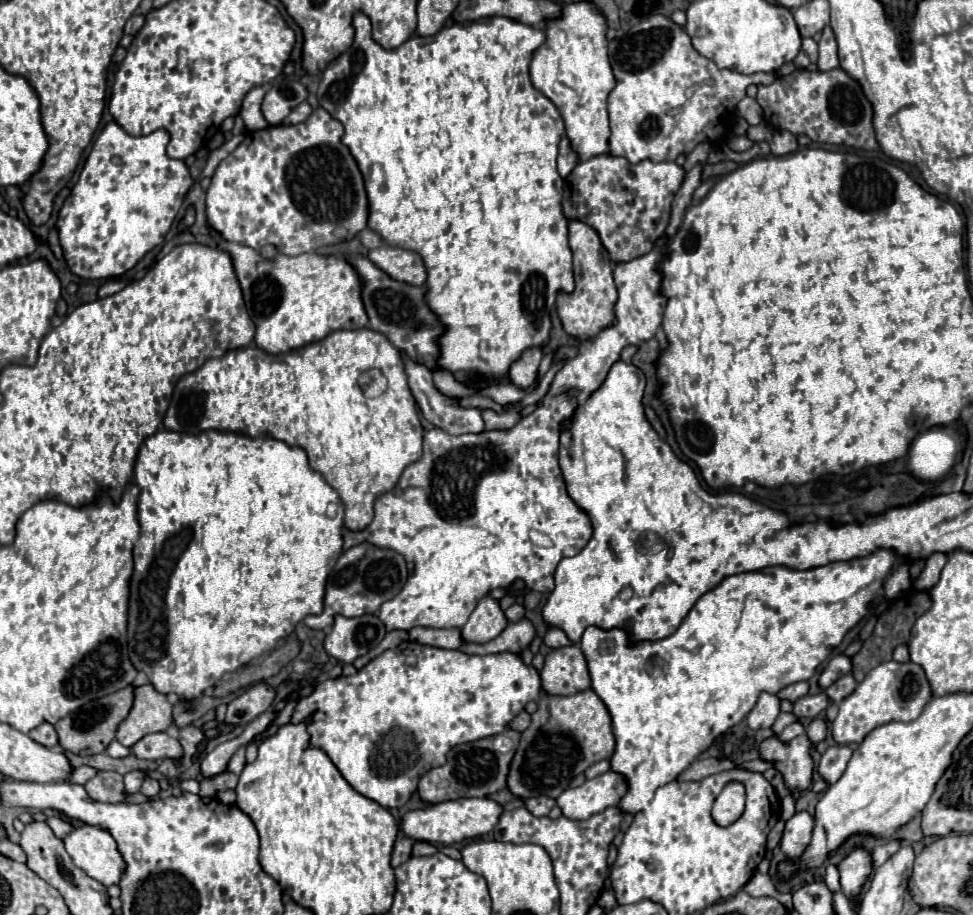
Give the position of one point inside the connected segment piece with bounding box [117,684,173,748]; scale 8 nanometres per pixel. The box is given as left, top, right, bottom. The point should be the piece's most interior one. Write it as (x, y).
(151, 712)

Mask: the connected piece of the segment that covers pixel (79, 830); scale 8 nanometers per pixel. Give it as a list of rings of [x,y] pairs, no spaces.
[[[83,824],[73,828],[63,838],[63,844],[73,864],[87,876],[103,886],[119,882],[119,876],[123,874],[123,858],[119,856],[115,840],[111,840],[109,832]]]

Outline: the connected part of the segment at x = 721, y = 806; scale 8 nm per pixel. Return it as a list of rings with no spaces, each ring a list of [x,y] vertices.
[[[730,782],[715,798],[711,816],[717,826],[731,826],[741,818],[743,810],[745,810],[745,790],[742,784]]]

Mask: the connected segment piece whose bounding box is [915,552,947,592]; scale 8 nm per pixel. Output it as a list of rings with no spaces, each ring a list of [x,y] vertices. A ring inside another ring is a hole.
[[[935,552],[927,558],[927,564],[921,572],[921,576],[915,580],[915,588],[917,590],[929,590],[937,580],[939,580],[939,574],[945,566],[945,560],[947,560],[947,554],[941,554],[941,552]]]

